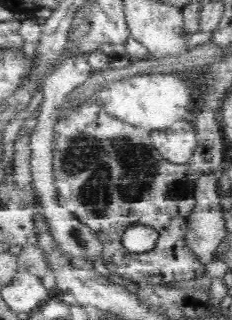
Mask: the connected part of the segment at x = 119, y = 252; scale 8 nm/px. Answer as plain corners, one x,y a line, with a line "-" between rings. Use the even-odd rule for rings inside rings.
84,105
80,110
75,110
74,112
69,113
68,118
58,122
55,125
54,137
51,139
53,141
53,184
59,206
63,207
76,219
79,219
80,222
84,223
84,225
97,235
100,244
104,247
100,257
103,260
105,269
112,273
116,273
116,275
120,275
122,279
129,279
139,285
154,284
159,286
170,285
170,283
178,283
178,281
190,281
190,279
202,279
202,276
205,273
205,263
202,262
200,256
194,252
194,248
190,246
187,239
189,219
184,217
184,215
180,213
180,209
178,209
178,201
191,194
191,181
187,179
187,173
191,171
189,165
174,164
163,159
162,155
152,145
150,138
151,132
149,130
142,130
135,126
130,126
128,123
122,123
122,121
110,121
110,123
106,123
106,119
100,119
100,117
104,115
104,113
102,113
102,108
98,107
98,105
90,105
90,107
86,106
88,105
-
134,223
150,225
150,227
158,232
159,237
157,244
154,246
152,251
147,251
146,253
132,253
121,243
126,229
128,229
130,225
134,225

